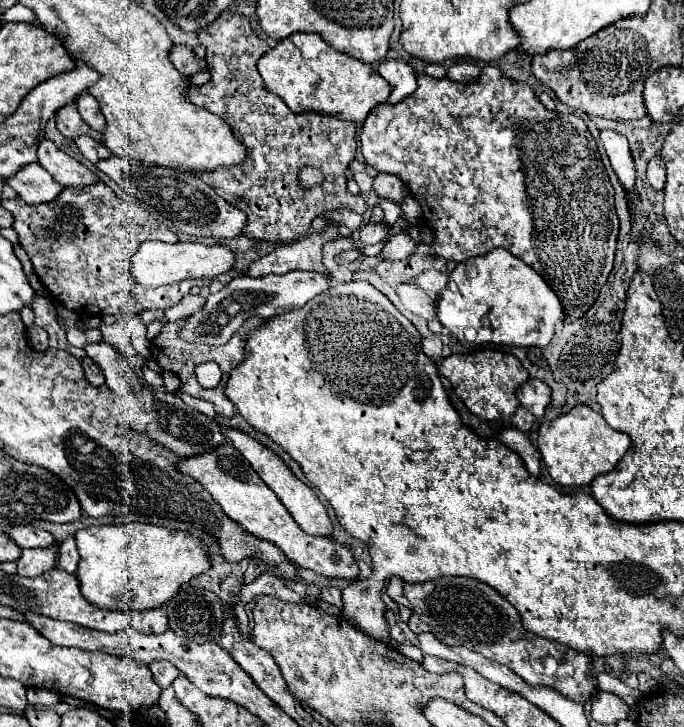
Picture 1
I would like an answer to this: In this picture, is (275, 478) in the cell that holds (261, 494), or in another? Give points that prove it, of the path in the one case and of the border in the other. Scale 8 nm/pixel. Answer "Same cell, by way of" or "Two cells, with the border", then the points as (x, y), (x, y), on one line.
Two cells, with the border (243, 455), (257, 472), (257, 475), (267, 483), (273, 490), (273, 493), (285, 504), (293, 519)

